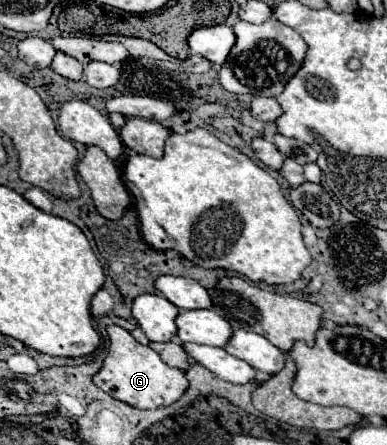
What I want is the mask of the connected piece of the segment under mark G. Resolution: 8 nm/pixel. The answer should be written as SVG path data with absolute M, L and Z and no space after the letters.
M108 326L110 348L104 360L104 366L94 376L94 384L102 388L116 400L122 400L134 408L162 408L170 406L184 396L188 390L188 380L182 370L170 368L162 362L162 358L150 348L132 338L132 334L120 326Z

